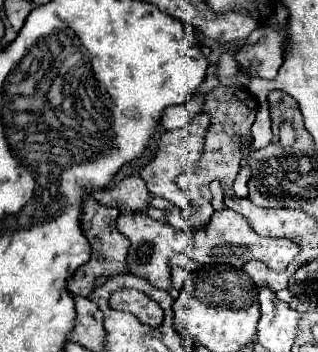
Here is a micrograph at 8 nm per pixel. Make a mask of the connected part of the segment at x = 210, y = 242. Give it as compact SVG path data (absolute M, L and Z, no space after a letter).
M225 207L221 211L215 211L215 215L211 217L211 223L199 231L195 231L193 235L193 243L191 247L173 257L171 259L171 267L183 267L189 269L191 261L199 263L199 265L211 265L211 263L225 263L231 267L243 267L249 259L259 259L261 263L265 263L267 267L271 267L273 271L285 271L287 265L293 261L293 257L297 255L297 247L293 241L289 239L271 239L271 237L261 237L257 235L251 225L247 223L247 219L239 213L235 213L233 209Z

